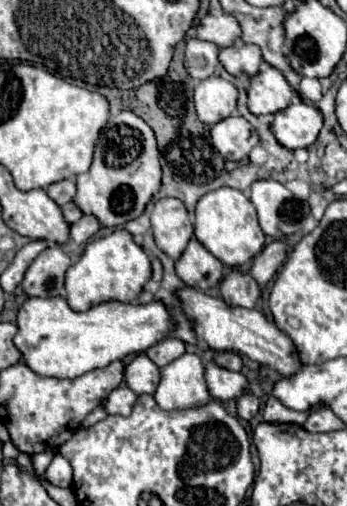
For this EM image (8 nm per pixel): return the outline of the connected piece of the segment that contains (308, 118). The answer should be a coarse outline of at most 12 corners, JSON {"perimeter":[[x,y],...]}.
{"perimeter":[[292,103],[274,115],[272,133],[286,149],[318,139],[322,113]]}

